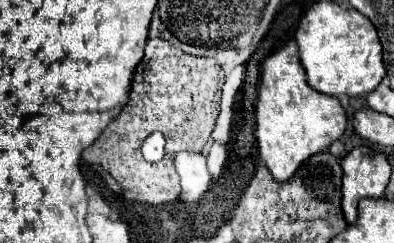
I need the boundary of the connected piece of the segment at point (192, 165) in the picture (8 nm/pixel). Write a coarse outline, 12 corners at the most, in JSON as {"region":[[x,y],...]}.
{"region":[[176,154],[180,200],[198,202],[210,186],[206,156]]}

